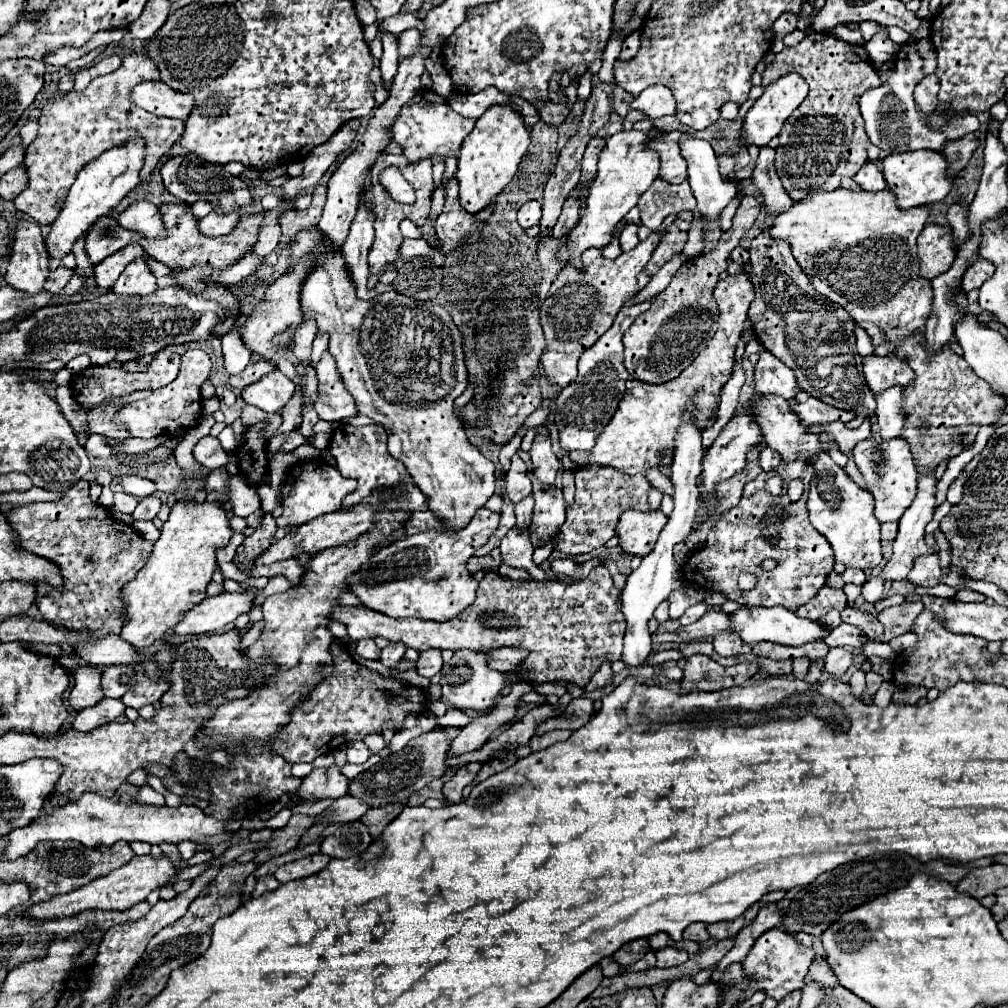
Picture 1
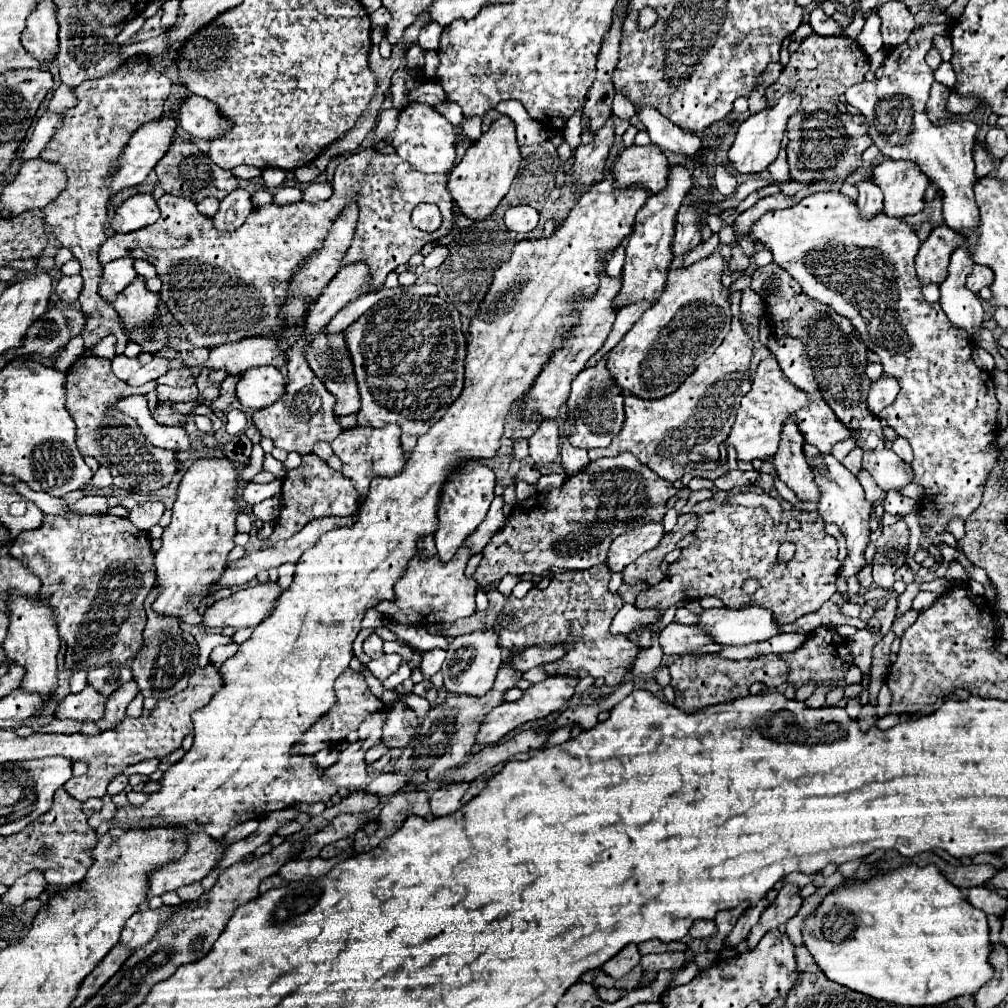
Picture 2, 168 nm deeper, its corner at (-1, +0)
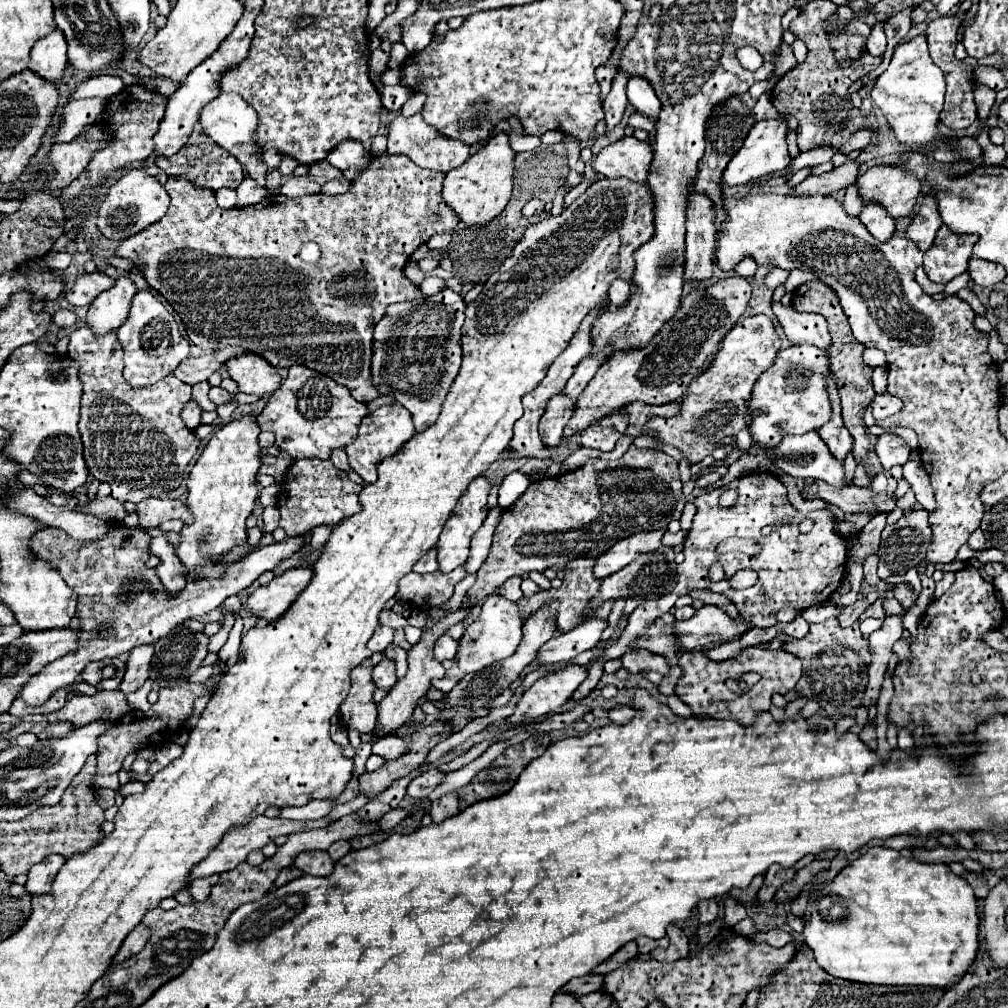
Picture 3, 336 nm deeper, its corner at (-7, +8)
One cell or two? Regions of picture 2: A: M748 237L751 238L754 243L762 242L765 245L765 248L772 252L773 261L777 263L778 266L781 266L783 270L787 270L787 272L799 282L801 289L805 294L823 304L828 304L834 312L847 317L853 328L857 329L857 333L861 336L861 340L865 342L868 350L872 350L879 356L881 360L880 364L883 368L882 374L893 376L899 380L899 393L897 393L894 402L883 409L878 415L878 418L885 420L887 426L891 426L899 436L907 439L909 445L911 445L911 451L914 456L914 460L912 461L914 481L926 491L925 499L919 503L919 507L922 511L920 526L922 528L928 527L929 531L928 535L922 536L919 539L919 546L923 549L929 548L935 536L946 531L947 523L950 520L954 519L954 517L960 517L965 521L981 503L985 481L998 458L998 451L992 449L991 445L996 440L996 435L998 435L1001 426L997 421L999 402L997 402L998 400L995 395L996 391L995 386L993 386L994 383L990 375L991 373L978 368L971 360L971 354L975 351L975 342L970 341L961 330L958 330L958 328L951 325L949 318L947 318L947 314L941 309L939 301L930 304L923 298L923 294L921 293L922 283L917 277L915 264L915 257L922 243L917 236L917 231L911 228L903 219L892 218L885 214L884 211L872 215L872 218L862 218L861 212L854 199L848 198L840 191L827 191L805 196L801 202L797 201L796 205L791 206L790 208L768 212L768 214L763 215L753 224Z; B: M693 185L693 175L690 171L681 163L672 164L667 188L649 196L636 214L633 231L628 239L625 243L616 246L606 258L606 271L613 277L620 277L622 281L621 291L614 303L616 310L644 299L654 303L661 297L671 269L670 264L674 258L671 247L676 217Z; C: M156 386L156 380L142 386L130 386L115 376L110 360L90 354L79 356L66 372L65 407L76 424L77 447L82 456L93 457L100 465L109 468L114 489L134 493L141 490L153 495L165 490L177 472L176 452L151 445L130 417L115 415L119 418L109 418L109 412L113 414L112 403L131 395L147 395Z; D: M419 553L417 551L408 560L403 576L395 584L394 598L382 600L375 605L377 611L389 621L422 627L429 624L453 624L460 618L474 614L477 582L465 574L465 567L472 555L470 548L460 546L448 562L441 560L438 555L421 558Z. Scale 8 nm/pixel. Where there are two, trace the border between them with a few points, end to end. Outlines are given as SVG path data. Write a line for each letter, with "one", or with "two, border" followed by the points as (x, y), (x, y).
A: one
B: two, border (625, 243), (625, 258), (620, 276)
C: one
D: one

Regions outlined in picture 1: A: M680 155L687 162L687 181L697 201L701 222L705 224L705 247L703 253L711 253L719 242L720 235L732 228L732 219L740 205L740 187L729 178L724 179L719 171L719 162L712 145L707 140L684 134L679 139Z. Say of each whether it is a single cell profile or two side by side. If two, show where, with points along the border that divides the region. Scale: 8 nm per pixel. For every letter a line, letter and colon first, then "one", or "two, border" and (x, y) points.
A: two, border (739, 194), (718, 215), (718, 226), (723, 232)

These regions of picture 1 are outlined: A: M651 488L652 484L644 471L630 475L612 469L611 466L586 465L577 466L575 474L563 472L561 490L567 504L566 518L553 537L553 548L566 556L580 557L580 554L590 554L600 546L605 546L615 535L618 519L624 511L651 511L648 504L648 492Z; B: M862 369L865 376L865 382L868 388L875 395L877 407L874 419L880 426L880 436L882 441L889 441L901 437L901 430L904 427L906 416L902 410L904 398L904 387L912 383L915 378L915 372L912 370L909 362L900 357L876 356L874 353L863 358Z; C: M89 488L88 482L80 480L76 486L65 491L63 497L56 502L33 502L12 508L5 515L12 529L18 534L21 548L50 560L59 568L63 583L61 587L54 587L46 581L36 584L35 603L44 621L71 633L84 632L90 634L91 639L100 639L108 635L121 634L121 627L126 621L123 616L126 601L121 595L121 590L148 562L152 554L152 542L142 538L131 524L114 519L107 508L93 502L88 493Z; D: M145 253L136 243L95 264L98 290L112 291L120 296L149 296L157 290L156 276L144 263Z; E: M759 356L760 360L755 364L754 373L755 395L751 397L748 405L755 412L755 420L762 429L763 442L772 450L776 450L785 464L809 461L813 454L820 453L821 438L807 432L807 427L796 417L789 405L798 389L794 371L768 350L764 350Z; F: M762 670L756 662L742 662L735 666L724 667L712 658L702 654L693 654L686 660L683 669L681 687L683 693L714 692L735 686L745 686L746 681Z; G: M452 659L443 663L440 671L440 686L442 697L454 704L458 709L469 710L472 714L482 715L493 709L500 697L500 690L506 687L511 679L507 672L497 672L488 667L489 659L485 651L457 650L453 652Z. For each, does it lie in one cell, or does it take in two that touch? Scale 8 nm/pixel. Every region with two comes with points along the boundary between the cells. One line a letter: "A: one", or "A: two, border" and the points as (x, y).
A: two, border (575, 474), (574, 494), (569, 505)
B: two, border (903, 387), (894, 385), (875, 395)
C: one
D: two, border (142, 258), (134, 259), (119, 274), (111, 290)
E: two, border (755, 395), (780, 395), (788, 401)
F: one
G: one

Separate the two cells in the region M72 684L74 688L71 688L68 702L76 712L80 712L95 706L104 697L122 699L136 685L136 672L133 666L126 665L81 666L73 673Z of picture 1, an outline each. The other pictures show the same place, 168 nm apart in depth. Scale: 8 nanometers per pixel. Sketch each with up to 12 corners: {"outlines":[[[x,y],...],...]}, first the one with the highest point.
{"outlines":[[[78,667],[68,702],[76,712],[105,697],[99,667]],[[133,666],[101,668],[105,697],[122,699],[136,685]]]}

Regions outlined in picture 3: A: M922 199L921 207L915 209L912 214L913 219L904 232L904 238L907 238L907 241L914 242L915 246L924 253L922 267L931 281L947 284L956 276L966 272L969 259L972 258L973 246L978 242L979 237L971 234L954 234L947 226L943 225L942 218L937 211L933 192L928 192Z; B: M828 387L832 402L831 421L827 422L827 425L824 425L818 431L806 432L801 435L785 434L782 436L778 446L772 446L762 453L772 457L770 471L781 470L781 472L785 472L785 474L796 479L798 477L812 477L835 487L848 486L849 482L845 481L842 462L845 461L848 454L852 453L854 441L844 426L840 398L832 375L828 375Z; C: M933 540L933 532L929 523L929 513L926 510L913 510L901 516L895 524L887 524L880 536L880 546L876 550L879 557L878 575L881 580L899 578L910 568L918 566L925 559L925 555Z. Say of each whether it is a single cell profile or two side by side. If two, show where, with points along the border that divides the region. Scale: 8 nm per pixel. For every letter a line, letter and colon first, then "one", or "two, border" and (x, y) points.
A: two, border (942, 224), (936, 231), (932, 244), (924, 253)
B: two, border (818, 431), (818, 436), (827, 449), (841, 462)
C: one

